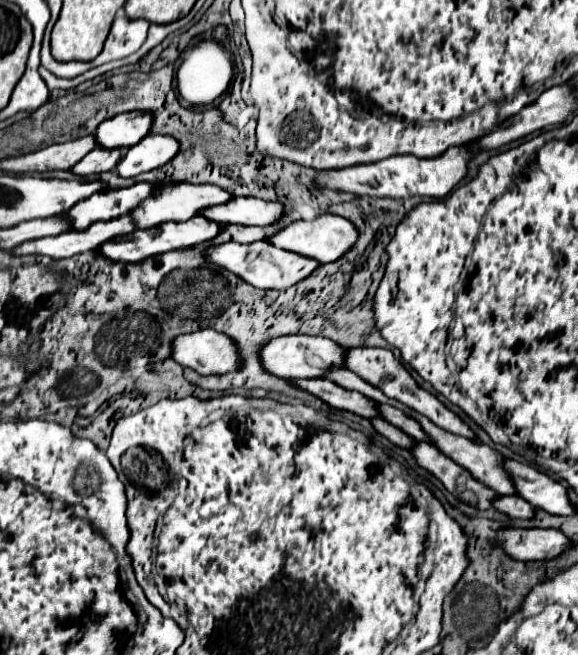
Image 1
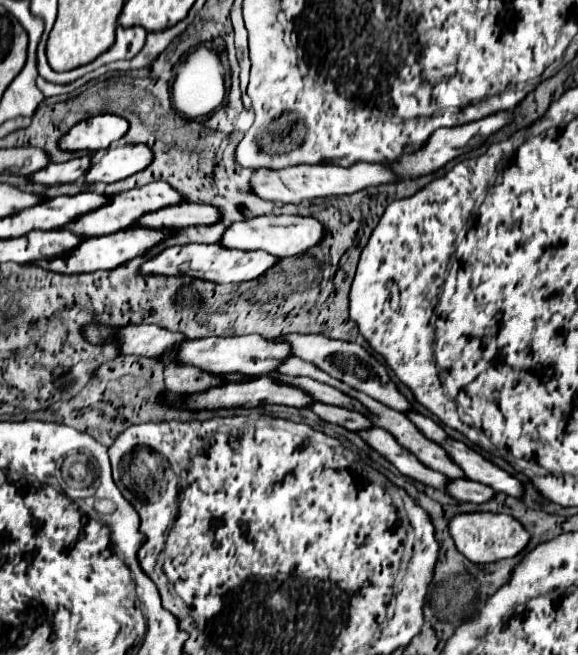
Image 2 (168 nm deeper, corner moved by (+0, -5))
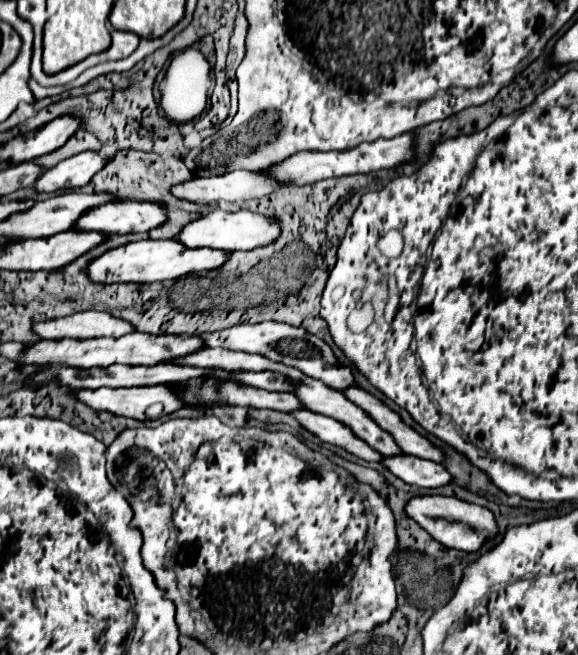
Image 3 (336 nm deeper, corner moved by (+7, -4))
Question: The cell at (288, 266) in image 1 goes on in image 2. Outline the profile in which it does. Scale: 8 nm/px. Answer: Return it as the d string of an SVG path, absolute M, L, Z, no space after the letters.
M189 243L189 245L175 245L167 247L149 261L145 261L139 267L141 275L187 275L193 279L205 279L213 283L241 283L241 281L251 281L257 279L267 271L267 267L275 265L279 261L277 257L271 257L269 253L263 251L237 251L237 249L223 249L221 245L199 245L199 243Z

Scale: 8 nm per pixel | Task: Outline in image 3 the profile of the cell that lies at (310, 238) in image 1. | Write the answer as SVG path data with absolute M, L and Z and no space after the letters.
M216 208L202 216L200 220L190 222L184 230L176 236L188 248L218 248L218 250L254 250L268 246L280 238L280 222L272 220L270 216L260 216L250 210L222 210Z

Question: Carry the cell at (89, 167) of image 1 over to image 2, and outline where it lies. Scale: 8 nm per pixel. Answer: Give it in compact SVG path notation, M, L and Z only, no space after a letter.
M75 157L67 163L49 163L47 167L31 173L27 179L37 185L57 185L57 183L75 183L83 177L83 169L91 163L89 157Z

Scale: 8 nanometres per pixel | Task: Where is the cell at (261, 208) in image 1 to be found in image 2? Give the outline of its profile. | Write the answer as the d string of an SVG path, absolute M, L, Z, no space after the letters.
M181 201L177 205L145 213L143 217L137 219L135 225L147 229L183 229L191 225L211 225L215 221L219 221L219 211L211 209L211 205Z

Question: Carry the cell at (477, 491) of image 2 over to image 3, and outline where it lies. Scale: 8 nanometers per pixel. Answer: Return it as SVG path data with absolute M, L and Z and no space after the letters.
M410 454L394 456L394 458L386 456L382 464L406 484L414 484L420 488L440 488L454 482L454 476L442 464L422 460Z

